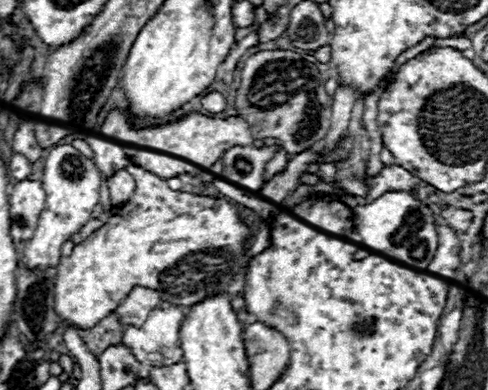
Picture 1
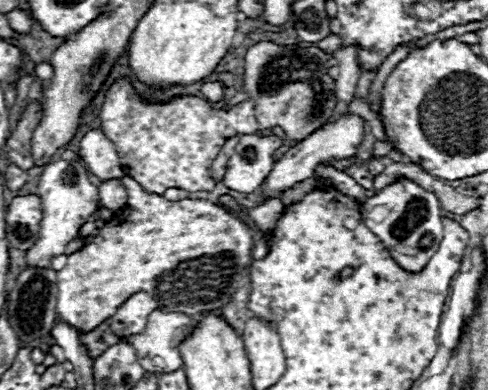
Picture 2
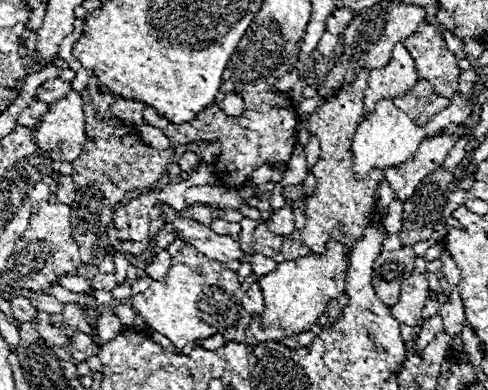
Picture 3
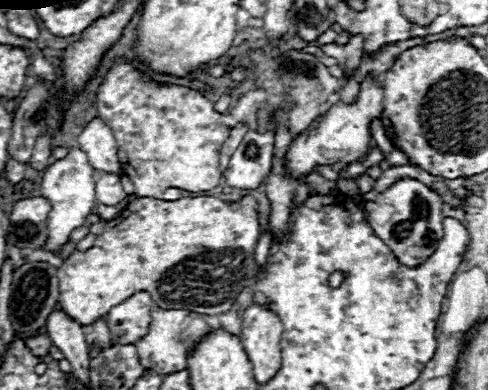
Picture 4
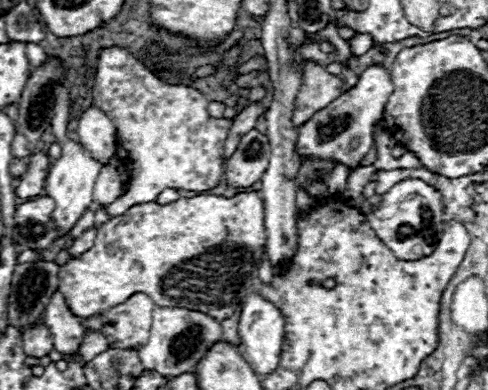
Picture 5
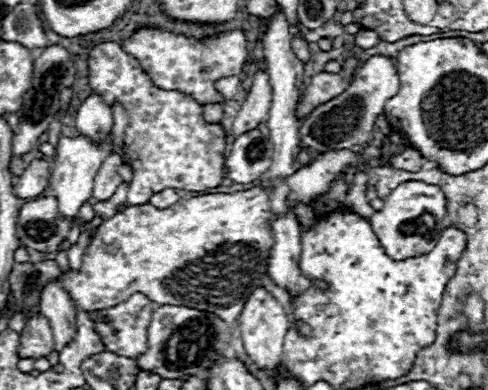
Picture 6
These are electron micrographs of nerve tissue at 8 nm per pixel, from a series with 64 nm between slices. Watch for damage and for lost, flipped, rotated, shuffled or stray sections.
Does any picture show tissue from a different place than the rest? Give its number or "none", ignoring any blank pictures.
3

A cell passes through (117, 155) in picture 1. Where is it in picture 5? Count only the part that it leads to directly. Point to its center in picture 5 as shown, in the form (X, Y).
(98, 135)

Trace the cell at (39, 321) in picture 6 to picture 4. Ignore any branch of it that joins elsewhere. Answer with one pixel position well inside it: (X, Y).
(40, 346)

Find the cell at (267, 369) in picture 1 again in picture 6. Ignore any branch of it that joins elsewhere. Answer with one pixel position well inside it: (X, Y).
(263, 324)

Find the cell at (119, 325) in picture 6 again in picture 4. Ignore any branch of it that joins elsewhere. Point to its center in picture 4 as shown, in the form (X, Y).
(129, 323)

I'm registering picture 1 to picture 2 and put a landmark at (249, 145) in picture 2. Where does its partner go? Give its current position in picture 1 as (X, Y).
(246, 153)

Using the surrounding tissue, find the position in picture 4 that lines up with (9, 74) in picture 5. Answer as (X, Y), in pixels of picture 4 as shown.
(9, 74)

